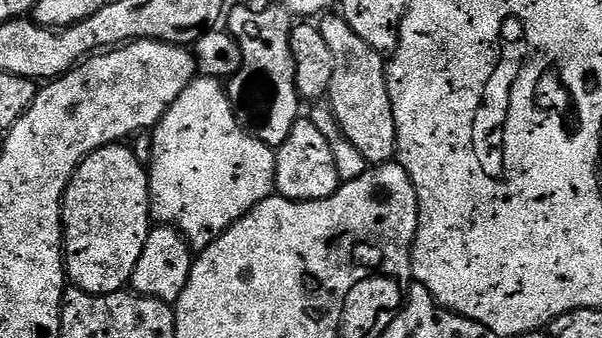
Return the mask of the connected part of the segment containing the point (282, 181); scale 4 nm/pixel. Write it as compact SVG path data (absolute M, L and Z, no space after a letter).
M300 118L292 126L288 138L274 154L274 186L277 195L285 200L327 200L340 186L338 160L330 140L306 118Z

